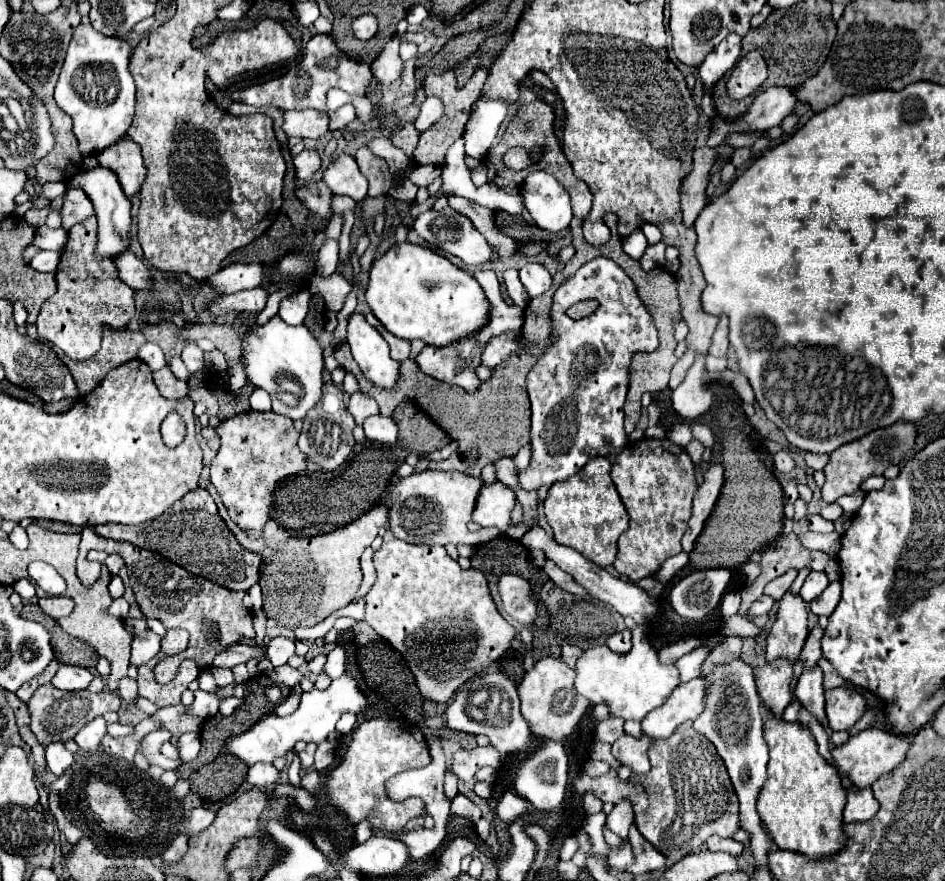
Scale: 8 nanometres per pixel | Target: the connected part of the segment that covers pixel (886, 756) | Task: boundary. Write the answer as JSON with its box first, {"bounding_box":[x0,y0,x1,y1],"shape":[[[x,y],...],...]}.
{"bounding_box":[832,728,912,788],"shape":[[[868,728],[856,736],[850,736],[850,740],[846,744],[834,748],[832,756],[834,756],[840,772],[848,774],[848,778],[858,788],[870,788],[876,780],[880,780],[884,774],[890,774],[904,762],[910,746],[912,746],[912,738],[908,734],[896,734],[890,730]]]}

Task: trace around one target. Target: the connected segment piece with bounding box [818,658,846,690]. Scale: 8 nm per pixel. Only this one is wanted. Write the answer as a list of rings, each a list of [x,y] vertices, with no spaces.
[[[820,658],[820,660],[818,660],[818,666],[820,666],[822,672],[824,672],[824,688],[826,688],[826,690],[846,684],[846,680],[842,680],[842,678],[838,676],[838,672],[834,672],[832,664],[830,664],[826,658]]]

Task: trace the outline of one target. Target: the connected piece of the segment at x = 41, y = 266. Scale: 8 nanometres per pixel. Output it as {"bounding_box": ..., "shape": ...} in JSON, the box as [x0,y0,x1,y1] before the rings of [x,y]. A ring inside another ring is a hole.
{"bounding_box":[30,250,62,272],"shape":[[[42,250],[30,260],[30,266],[36,268],[38,272],[56,272],[58,264],[60,264],[60,256],[62,256],[62,252],[46,252],[46,250]]]}

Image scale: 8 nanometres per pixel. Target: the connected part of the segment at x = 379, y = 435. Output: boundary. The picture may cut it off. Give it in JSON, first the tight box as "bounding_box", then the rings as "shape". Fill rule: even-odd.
{"bounding_box":[364,416,398,446],"shape":[[[370,416],[364,422],[364,432],[370,442],[376,444],[386,444],[386,446],[396,446],[398,444],[398,426],[392,418],[386,416]]]}

